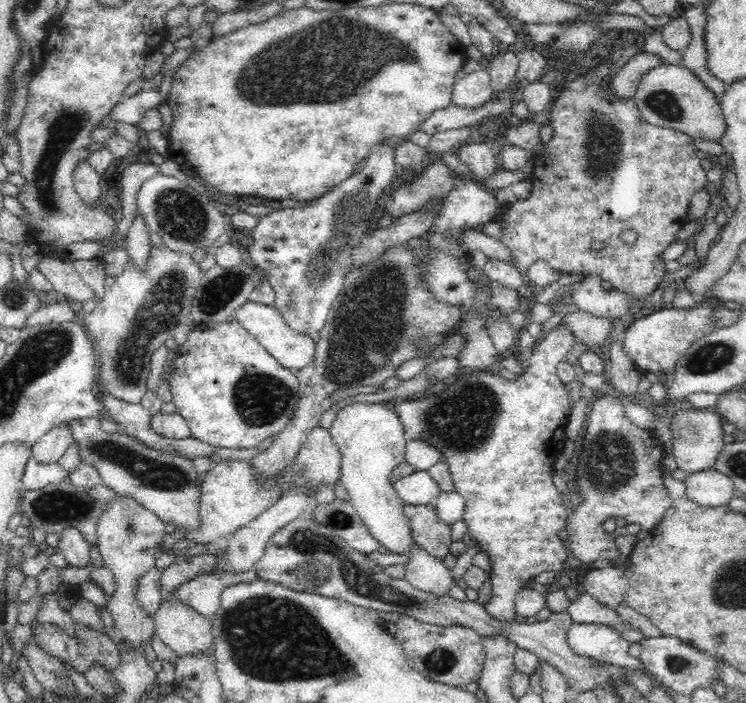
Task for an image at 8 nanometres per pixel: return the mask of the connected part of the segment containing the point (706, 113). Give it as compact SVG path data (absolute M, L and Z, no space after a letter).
M663 64L658 68L650 68L650 72L642 74L633 97L646 123L674 129L696 140L708 142L720 143L725 135L727 124L721 103L690 69L680 64Z

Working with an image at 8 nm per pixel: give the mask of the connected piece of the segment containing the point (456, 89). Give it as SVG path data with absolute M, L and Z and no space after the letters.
M484 62L479 71L458 77L451 92L451 102L460 108L480 108L492 99L491 78Z

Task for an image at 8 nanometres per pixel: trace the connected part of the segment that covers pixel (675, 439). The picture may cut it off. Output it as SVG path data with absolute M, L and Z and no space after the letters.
M671 405L670 409L673 414L670 419L670 431L672 431L672 444L674 445L672 454L678 463L678 468L688 474L712 469L725 446L722 418L713 409L696 411L688 405Z

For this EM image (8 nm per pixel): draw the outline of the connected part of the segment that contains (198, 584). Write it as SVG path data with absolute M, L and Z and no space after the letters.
M254 569L245 573L205 574L196 576L186 584L179 585L174 595L188 606L194 607L204 618L212 618L220 606L221 592L230 585L252 582L257 579Z

